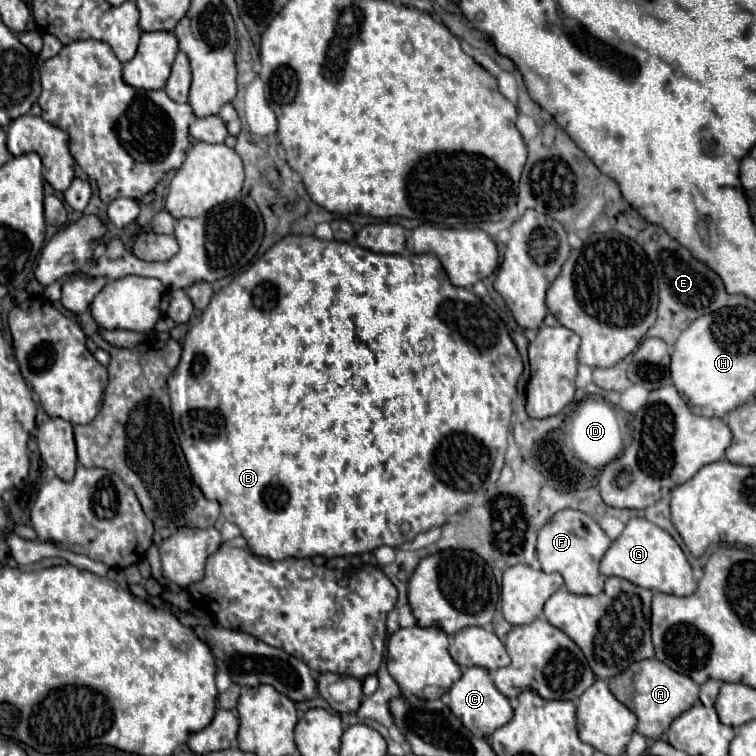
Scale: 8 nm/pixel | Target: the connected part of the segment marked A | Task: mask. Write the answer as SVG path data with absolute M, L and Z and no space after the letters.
M645 659L631 665L631 699L635 699L633 713L637 715L637 731L649 739L659 739L675 717L699 701L699 685L657 659Z

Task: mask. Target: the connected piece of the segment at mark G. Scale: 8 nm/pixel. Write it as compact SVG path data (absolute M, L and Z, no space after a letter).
M631 519L625 525L625 531L611 543L607 553L601 559L601 573L605 577L621 577L637 587L649 589L649 591L661 591L669 595L693 595L697 581L693 577L691 565L683 553L683 549L677 545L677 541L663 529L659 529L655 523L647 519Z

